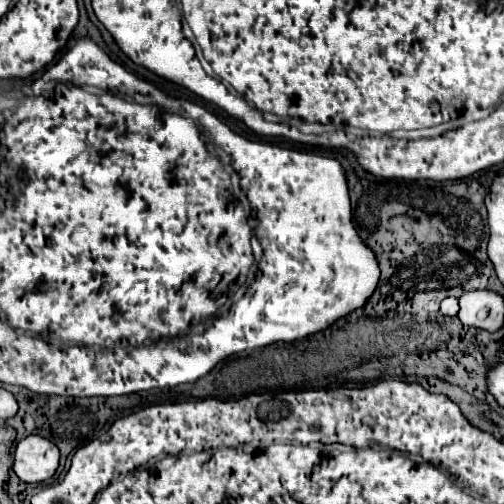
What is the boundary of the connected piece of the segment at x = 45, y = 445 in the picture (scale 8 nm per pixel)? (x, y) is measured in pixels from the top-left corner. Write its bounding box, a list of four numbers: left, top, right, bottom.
[13,435,59,483]

